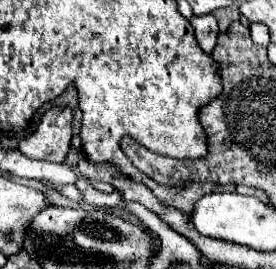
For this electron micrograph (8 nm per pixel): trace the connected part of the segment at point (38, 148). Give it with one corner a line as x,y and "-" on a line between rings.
53,108
41,118
37,132
25,136
19,142
19,152
33,160
63,162
69,152
73,112
69,108

